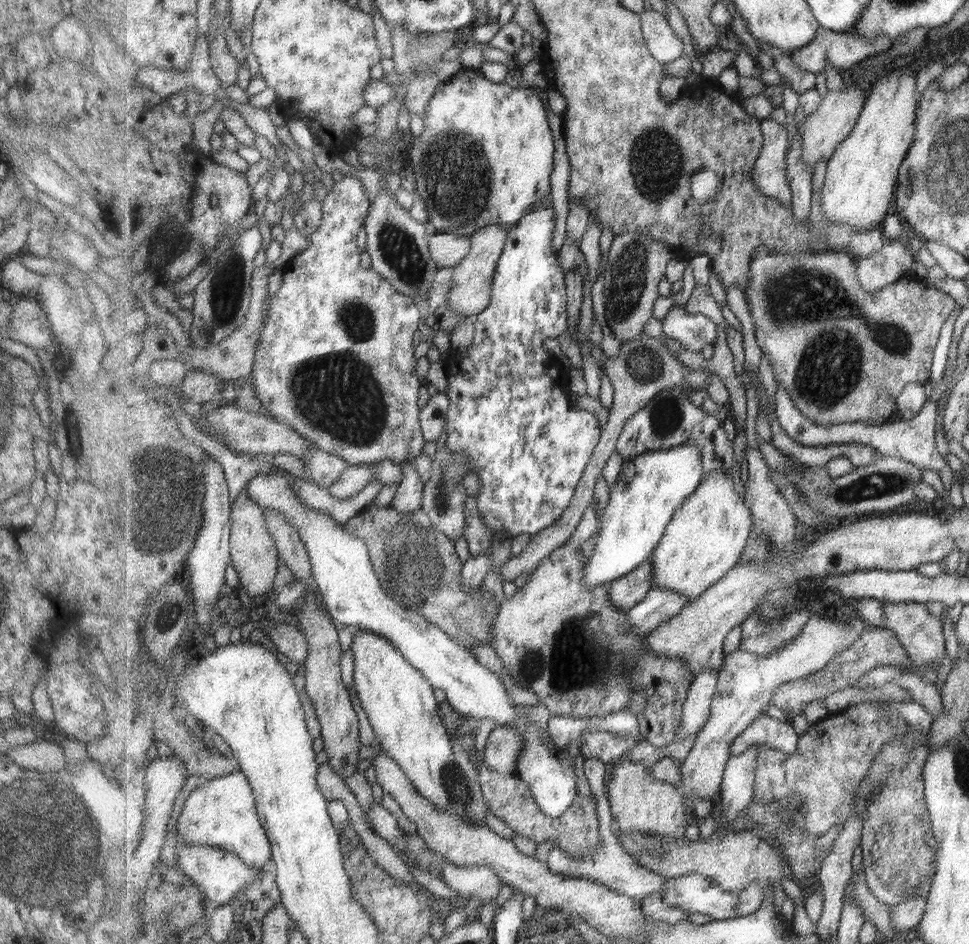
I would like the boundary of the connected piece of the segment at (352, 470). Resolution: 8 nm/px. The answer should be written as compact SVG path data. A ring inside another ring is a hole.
M351 465L347 471L342 473L340 480L328 489L331 496L339 500L349 500L365 490L371 481L374 481L372 466Z

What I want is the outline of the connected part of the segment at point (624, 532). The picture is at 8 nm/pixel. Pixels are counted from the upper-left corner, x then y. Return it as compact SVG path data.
M683 444L624 460L621 475L600 518L601 530L586 566L587 585L595 588L599 584L610 584L651 558L679 507L705 479L702 454L699 444Z

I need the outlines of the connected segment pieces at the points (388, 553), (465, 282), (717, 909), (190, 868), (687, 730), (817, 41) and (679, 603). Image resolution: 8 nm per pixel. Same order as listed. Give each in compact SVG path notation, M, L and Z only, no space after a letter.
M372 503L367 506L365 512L361 511L353 520L349 520L349 524L345 528L347 532L354 533L355 536L367 542L374 569L378 571L379 580L382 581L387 594L398 601L398 604L413 612L421 613L422 616L437 623L449 636L454 637L471 652L474 652L475 637L492 644L491 627L495 623L495 617L498 616L499 606L495 606L493 595L481 586L471 588L471 586L463 584L464 562L456 552L456 543L449 536L443 535L430 522L428 514L423 509L405 514L392 506L379 507Z
M491 224L480 228L470 238L471 244L473 244L471 253L455 267L453 283L449 289L449 302L451 302L451 310L455 314L474 319L476 315L487 310L491 303L491 297L494 294L495 273L498 270L499 259L503 255L507 239L510 238L510 230L503 224Z
M701 874L667 879L660 896L664 904L687 912L709 915L714 920L737 917L739 894L725 891Z
M175 843L175 845L178 856L177 866L216 904L227 904L237 894L243 894L245 888L250 887L258 880L258 875L263 870L251 868L245 860L241 860L231 852L226 852L214 845L199 844L198 846L190 846L190 844L183 843Z
M713 668L695 674L691 691L687 695L687 702L683 705L683 722L679 727L679 740L685 740L703 730L703 726L711 716L711 703L717 692L717 686L718 673Z
M821 26L819 27L817 37L806 47L799 48L797 52L791 53L791 57L795 59L795 63L797 63L799 67L807 71L822 73L825 67L827 67L827 63L833 63L835 67L839 67L842 70L851 68L851 66L855 66L857 62L861 62L861 60L871 55L879 55L879 53L887 51L891 46L893 46L893 42L891 42L889 34L887 34L887 36L881 34L881 36L873 38L873 40L867 40L867 38L861 36L861 34L851 34L850 32L840 33Z
M652 588L640 604L627 611L627 620L631 632L643 636L678 616L691 602L687 596L669 590L669 588Z

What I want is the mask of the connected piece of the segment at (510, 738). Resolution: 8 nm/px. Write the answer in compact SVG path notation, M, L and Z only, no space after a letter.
M495 726L486 741L483 763L499 773L515 771L521 752L523 737L519 729Z

